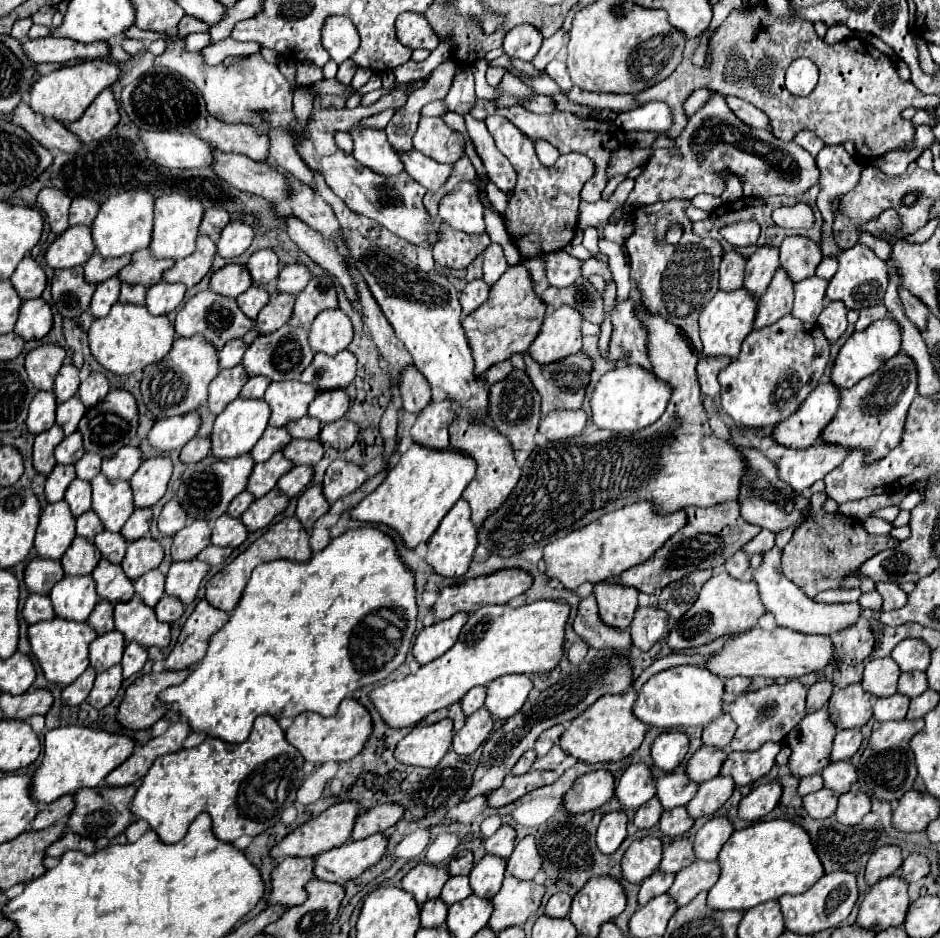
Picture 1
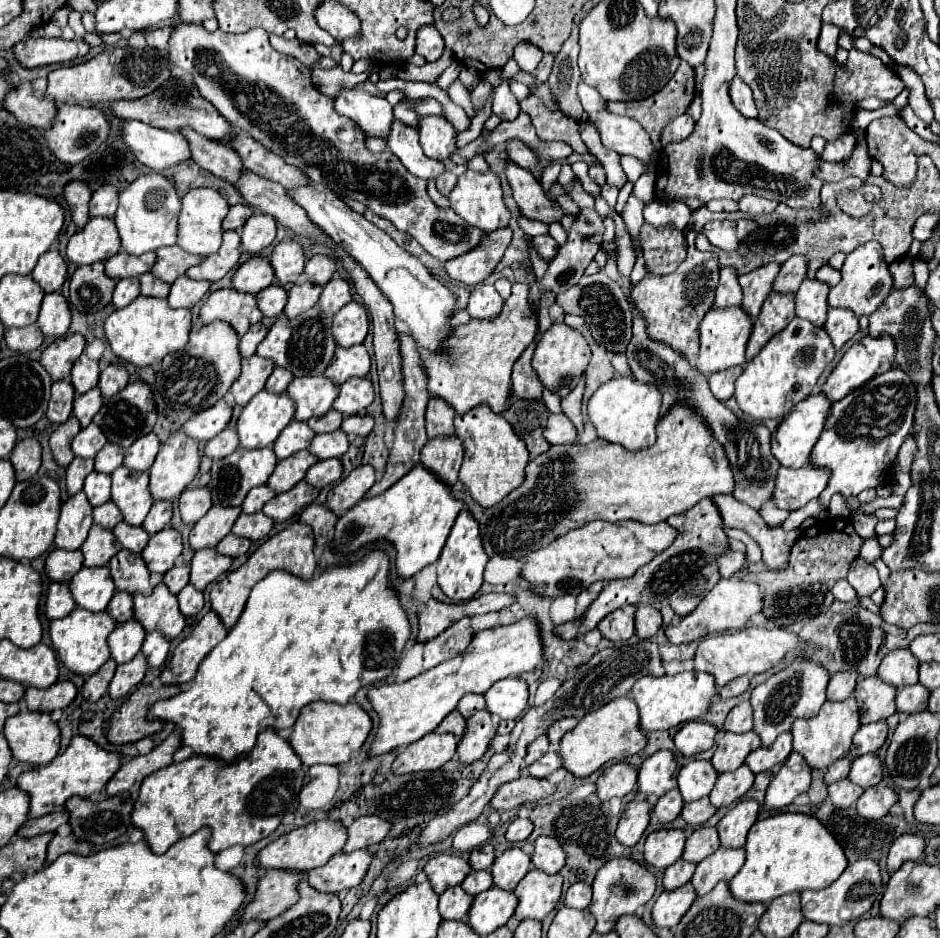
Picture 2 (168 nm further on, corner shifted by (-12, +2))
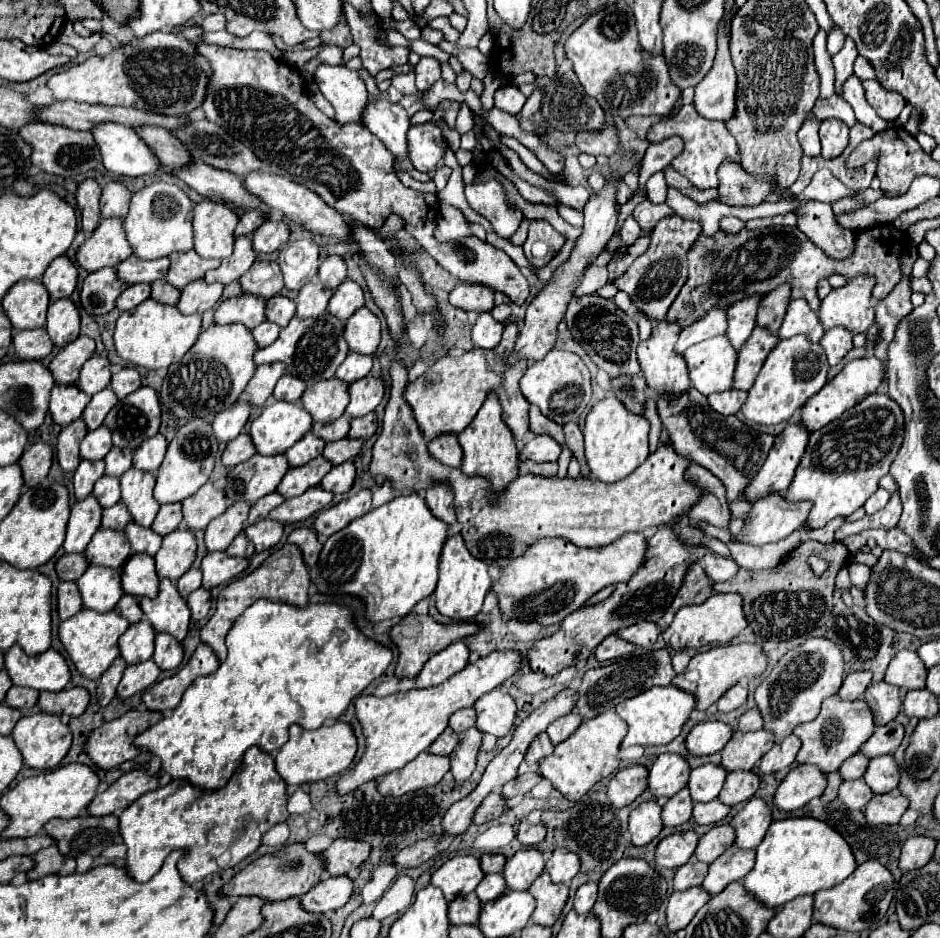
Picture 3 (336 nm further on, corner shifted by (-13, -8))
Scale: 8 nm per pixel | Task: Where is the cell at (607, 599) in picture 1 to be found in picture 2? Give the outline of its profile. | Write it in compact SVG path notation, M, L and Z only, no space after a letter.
M632 604L632 608L620 608L616 612L610 612L604 620L600 620L598 630L602 632L602 636L610 640L628 640L634 634L636 608L638 606Z

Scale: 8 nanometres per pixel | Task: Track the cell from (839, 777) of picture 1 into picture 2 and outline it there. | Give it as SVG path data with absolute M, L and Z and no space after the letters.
M864 754L860 758L854 758L848 780L862 788L876 786L882 780L882 762L876 758L876 754Z

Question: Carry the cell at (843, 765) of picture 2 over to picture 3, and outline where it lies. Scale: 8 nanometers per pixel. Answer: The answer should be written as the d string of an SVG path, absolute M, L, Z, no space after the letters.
M857 752L841 764L839 772L841 772L843 780L853 780L853 778L861 778L865 774L867 766L869 766L869 758L865 758L865 754Z

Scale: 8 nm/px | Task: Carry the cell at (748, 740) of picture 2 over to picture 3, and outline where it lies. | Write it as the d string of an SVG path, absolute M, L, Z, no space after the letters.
M769 730L737 734L721 750L723 754L721 764L725 766L727 772L753 770L773 744L775 744L775 738L773 734L769 734Z

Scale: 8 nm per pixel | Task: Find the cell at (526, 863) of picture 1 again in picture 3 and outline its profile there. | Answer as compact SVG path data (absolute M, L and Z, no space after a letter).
M557 848L553 856L545 862L545 872L551 876L553 882L571 882L573 876L579 872L579 858L571 850Z

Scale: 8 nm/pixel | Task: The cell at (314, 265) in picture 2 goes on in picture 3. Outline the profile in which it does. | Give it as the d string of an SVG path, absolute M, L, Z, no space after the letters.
M337 254L329 256L327 260L321 262L319 266L319 280L323 286L335 290L347 276L347 266L345 266L345 260Z

